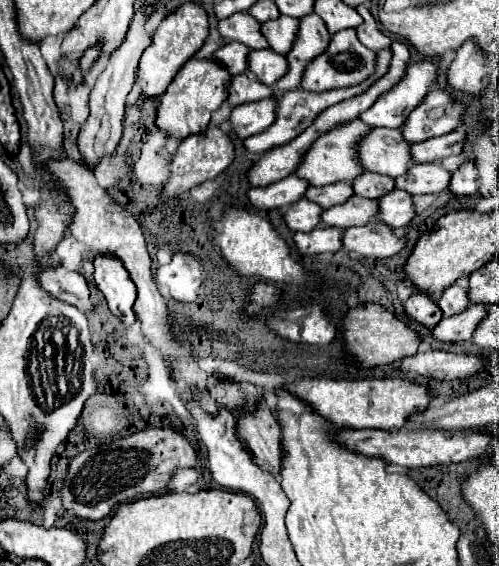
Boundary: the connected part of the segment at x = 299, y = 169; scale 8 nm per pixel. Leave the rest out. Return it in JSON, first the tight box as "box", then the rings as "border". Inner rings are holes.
{"box":[294,120,370,186],"border":[[[348,120],[344,124],[338,124],[338,126],[330,128],[328,132],[324,132],[322,136],[318,136],[310,144],[310,148],[302,154],[302,160],[296,166],[294,174],[298,178],[306,180],[310,186],[326,186],[326,184],[340,182],[340,180],[352,180],[354,176],[358,176],[358,172],[362,172],[362,168],[358,166],[356,156],[354,156],[354,144],[368,130],[370,130],[370,126],[362,124],[362,120]]]}

